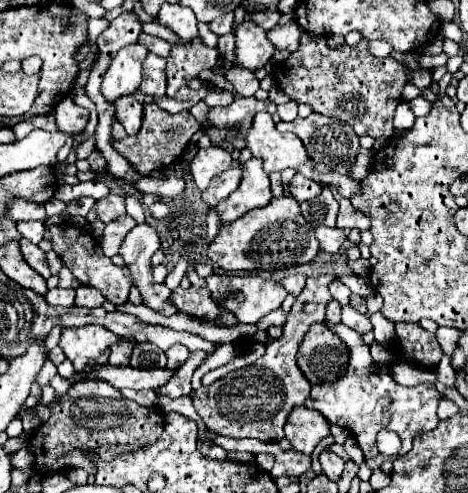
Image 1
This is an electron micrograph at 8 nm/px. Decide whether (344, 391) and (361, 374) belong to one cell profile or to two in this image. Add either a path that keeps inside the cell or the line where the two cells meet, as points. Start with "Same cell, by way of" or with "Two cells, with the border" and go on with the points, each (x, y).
Same cell, by way of (351, 381)

